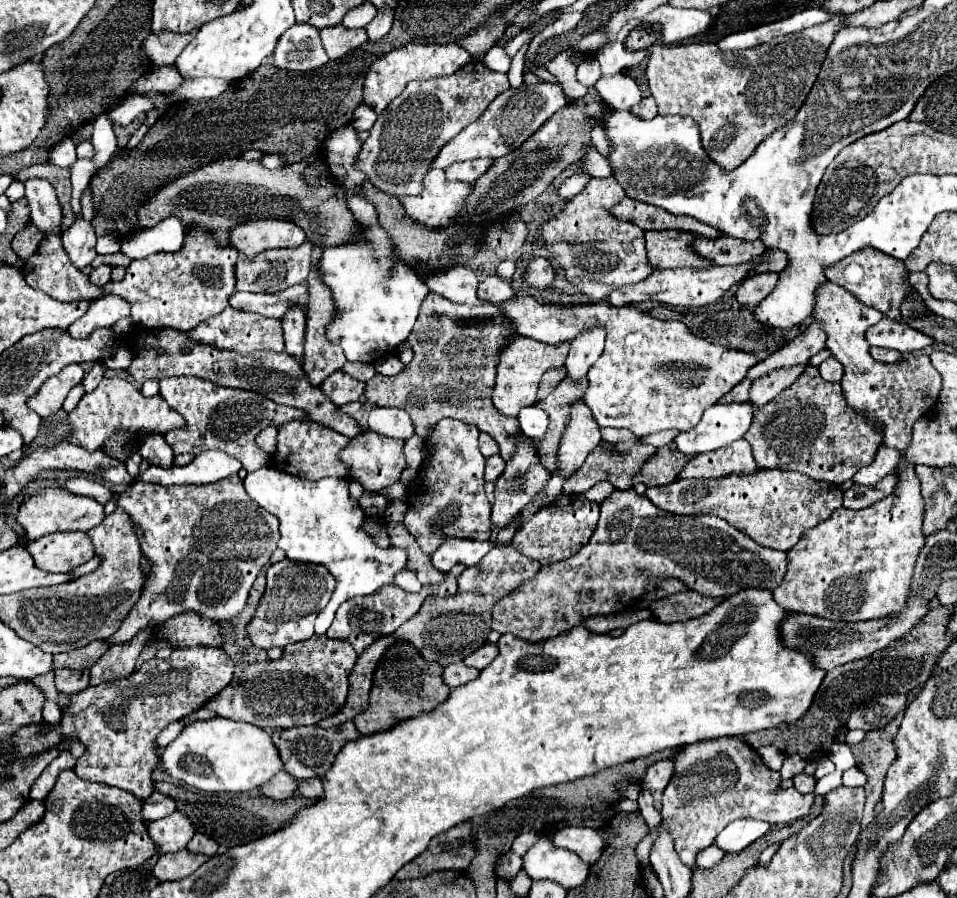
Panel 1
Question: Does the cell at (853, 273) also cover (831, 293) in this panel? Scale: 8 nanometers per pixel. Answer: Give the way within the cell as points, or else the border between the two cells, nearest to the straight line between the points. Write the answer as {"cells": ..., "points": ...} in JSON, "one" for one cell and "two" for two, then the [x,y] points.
{"cells":"two","points":[[828,281],[834,282],[848,290],[859,302],[879,309],[879,312],[882,312],[884,317]]}

